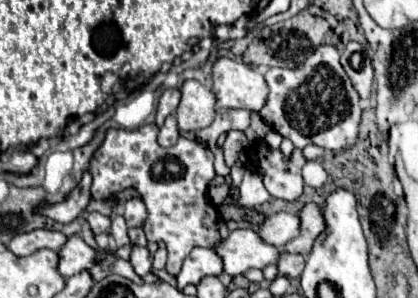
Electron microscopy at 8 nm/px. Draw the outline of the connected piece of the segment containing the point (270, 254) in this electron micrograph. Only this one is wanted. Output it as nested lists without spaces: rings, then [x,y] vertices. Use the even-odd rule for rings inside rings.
[[[232,230],[228,238],[218,240],[214,252],[222,258],[224,272],[230,276],[240,276],[250,268],[264,268],[278,260],[278,248],[262,242],[254,230]]]

